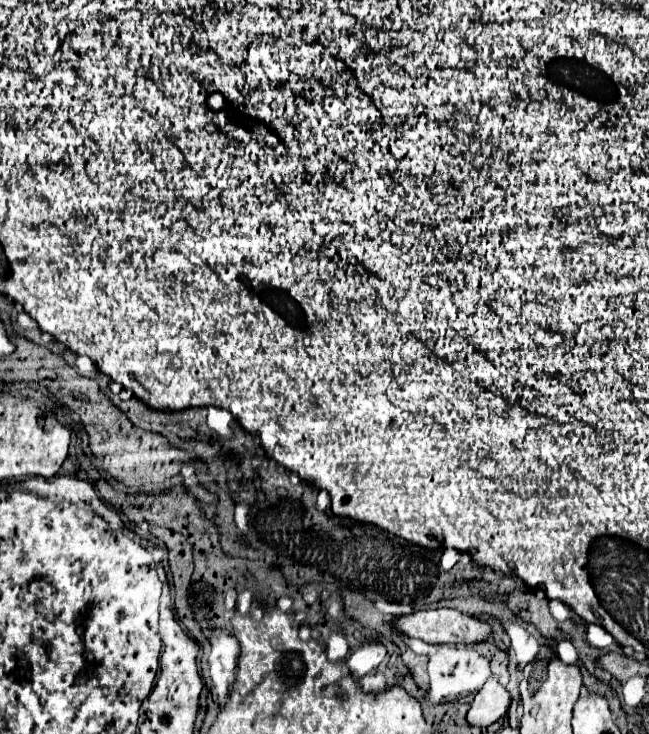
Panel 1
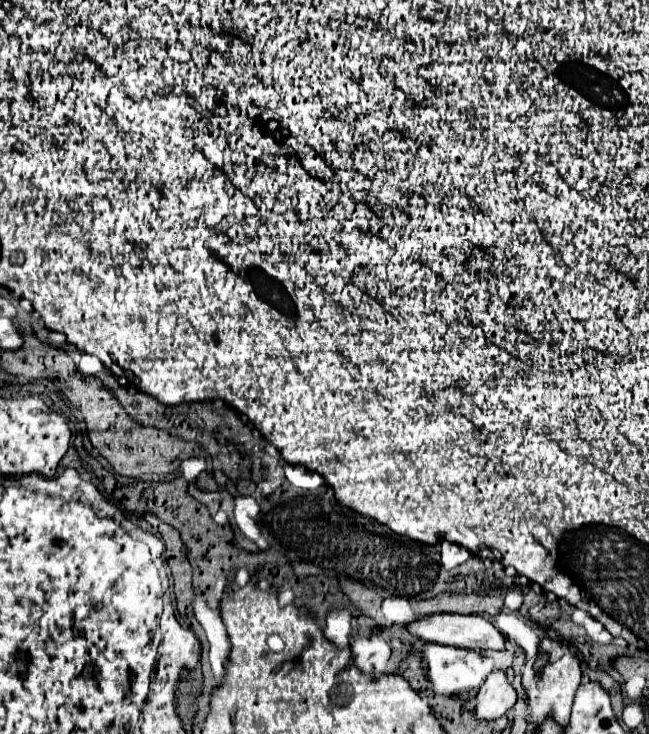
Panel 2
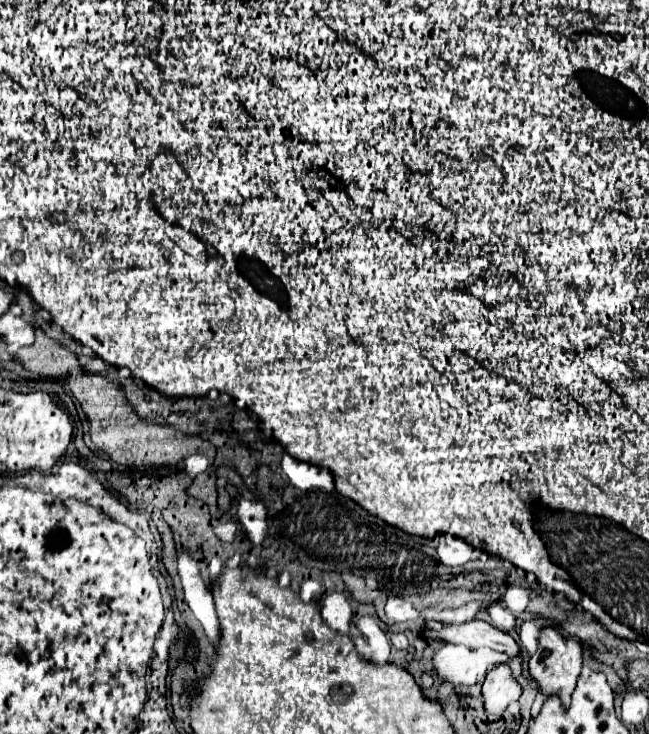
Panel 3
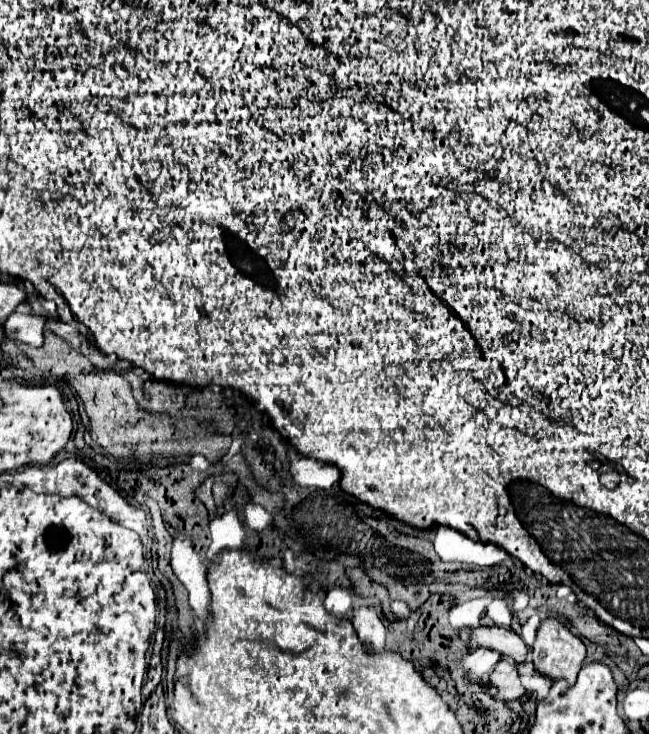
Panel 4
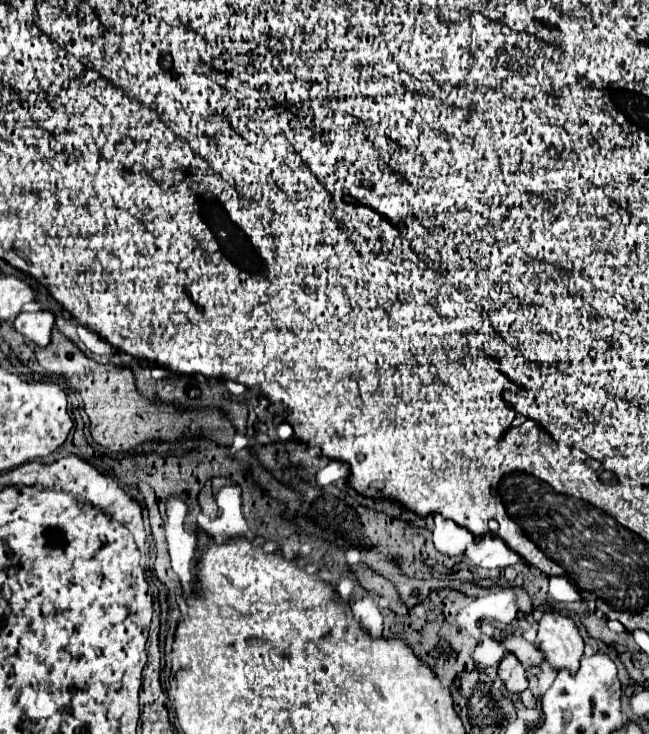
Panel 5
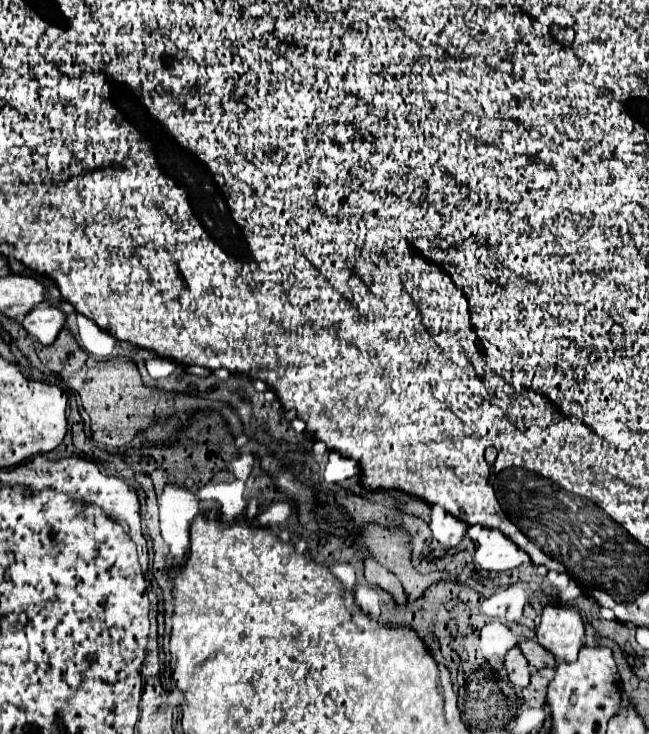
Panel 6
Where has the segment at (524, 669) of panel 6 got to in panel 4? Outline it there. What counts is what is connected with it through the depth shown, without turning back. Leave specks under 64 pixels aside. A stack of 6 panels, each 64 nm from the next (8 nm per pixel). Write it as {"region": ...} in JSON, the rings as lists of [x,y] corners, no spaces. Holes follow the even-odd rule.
{"region":[[[498,662],[494,672],[490,674],[490,682],[492,688],[496,688],[494,698],[502,700],[502,702],[510,702],[510,700],[518,700],[524,696],[524,686],[520,684],[520,676],[516,670],[514,662]]]}

